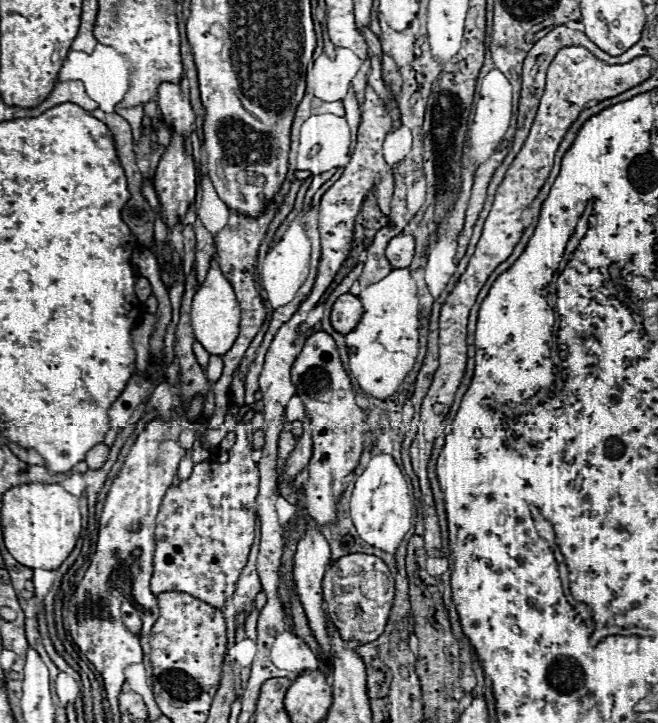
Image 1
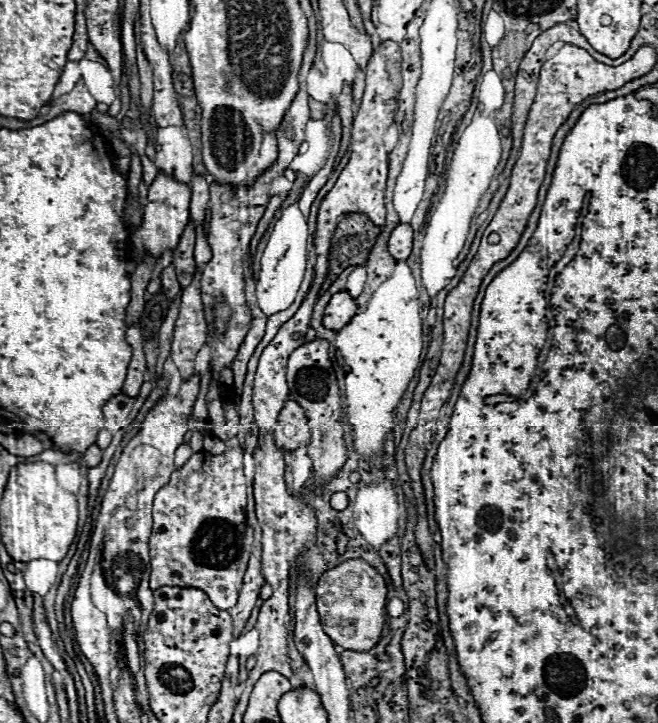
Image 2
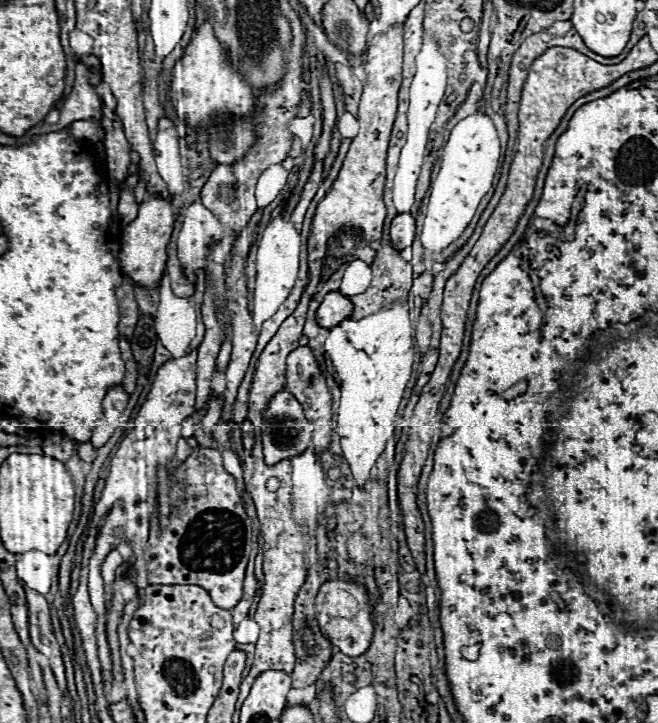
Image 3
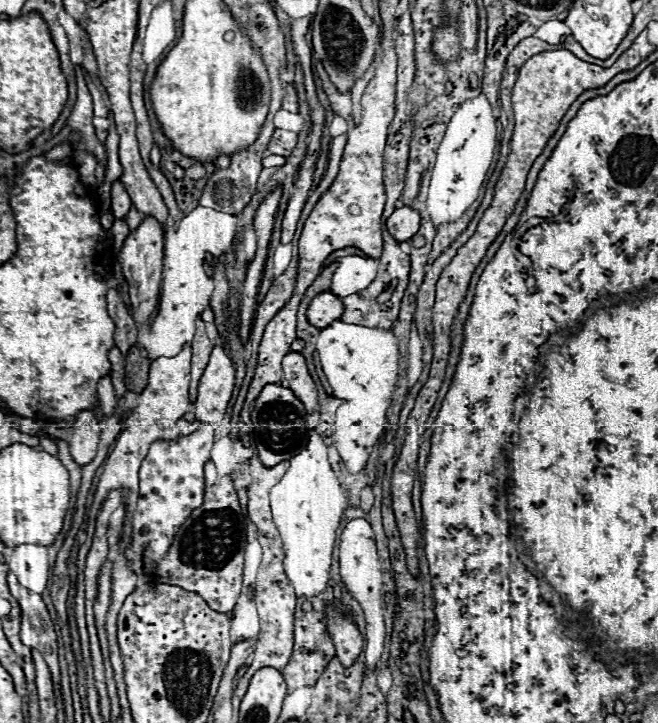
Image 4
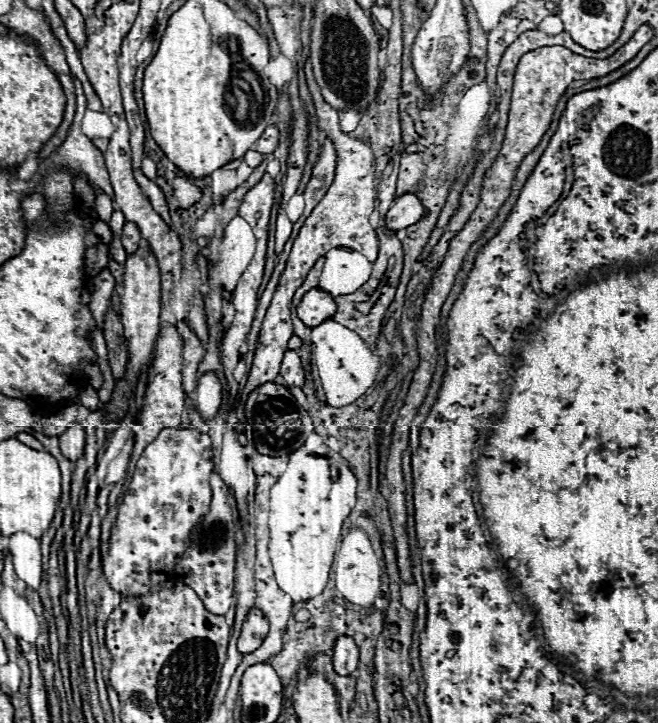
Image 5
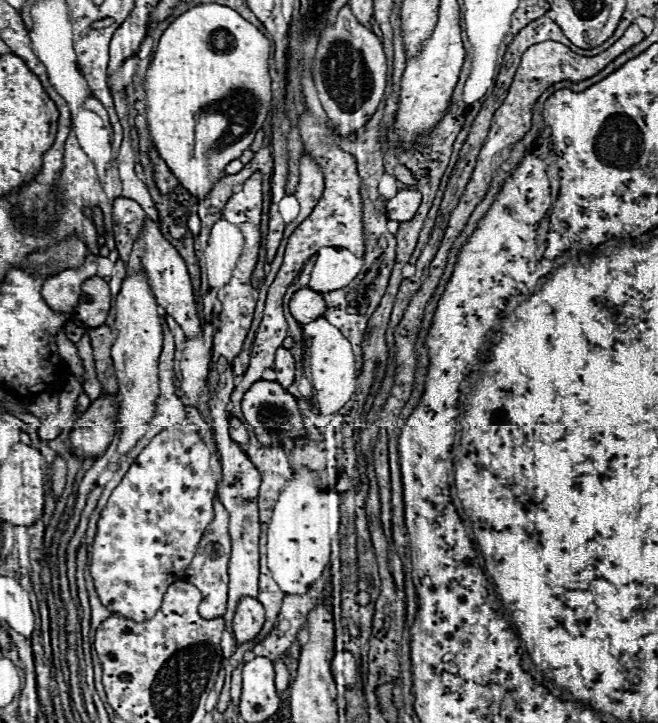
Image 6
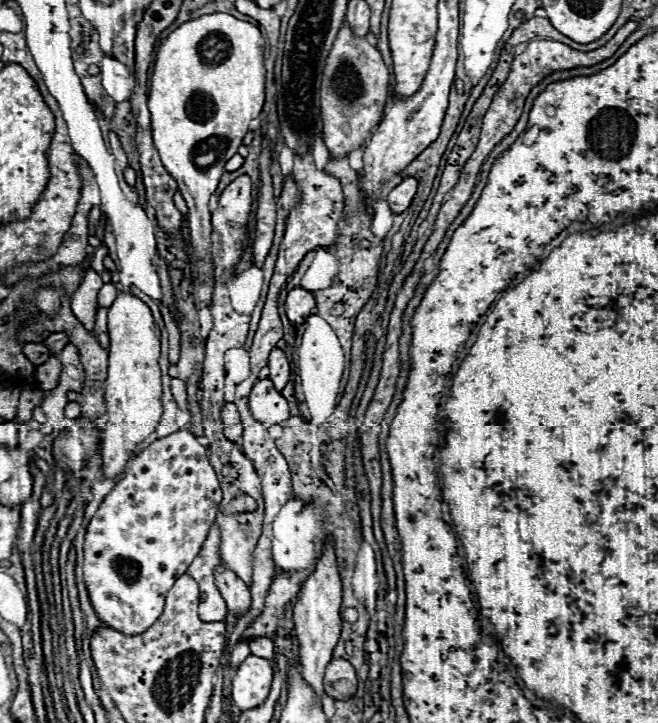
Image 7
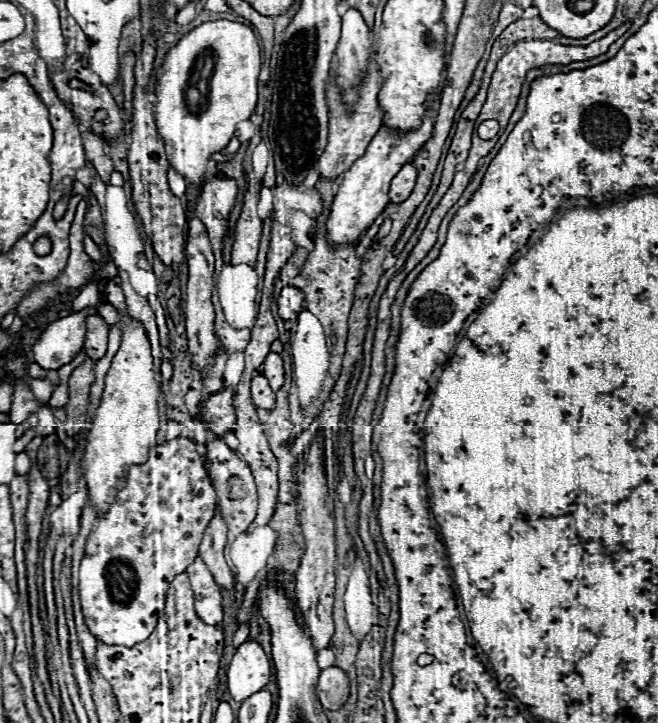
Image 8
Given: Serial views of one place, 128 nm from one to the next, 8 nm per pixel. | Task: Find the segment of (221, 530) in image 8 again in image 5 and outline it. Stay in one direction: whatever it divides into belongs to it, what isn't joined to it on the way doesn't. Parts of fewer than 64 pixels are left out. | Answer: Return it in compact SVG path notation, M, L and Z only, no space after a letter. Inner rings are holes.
M252 608L246 614L246 620L242 624L242 632L238 638L238 650L242 654L256 650L262 644L262 640L266 638L266 634L268 634L268 620L266 620L264 612L260 608Z

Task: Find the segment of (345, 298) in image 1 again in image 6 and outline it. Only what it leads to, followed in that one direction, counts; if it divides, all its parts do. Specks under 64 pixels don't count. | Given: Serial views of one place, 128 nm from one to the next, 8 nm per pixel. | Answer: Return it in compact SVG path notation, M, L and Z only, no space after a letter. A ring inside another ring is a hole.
M302 288L298 292L294 292L292 300L290 300L290 312L296 318L296 322L300 324L308 324L314 322L316 318L320 318L324 314L324 298L322 294L310 290L310 288Z

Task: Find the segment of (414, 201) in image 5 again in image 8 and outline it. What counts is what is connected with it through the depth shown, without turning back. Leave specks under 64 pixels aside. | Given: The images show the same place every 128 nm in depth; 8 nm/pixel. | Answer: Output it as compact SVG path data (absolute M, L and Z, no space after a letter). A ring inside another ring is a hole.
M406 162L400 168L400 172L392 178L392 184L390 184L390 202L404 202L404 198L408 198L408 194L414 190L416 176L418 176L418 170L414 168L414 164Z

